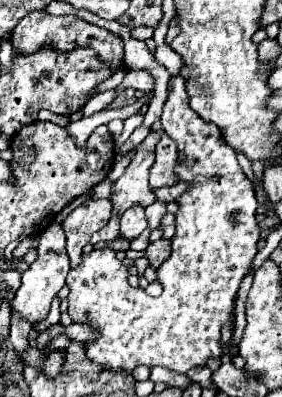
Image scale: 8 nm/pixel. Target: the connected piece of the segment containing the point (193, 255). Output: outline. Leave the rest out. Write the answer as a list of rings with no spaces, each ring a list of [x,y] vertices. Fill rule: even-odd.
[[[172,76],[168,84],[168,98],[162,110],[162,128],[164,132],[176,140],[180,156],[176,174],[180,180],[192,184],[176,202],[180,210],[176,212],[176,234],[171,239],[171,254],[160,266],[160,282],[164,292],[160,298],[152,298],[144,288],[132,288],[128,284],[128,268],[118,260],[116,252],[109,248],[95,249],[84,254],[82,264],[68,272],[66,284],[70,286],[68,294],[68,314],[72,322],[92,326],[98,336],[94,340],[84,342],[86,358],[104,366],[110,372],[132,372],[136,366],[144,364],[148,368],[162,366],[172,372],[188,372],[196,366],[206,366],[212,358],[222,358],[222,326],[228,324],[234,316],[236,292],[240,288],[242,278],[246,276],[254,256],[258,254],[256,242],[260,238],[260,226],[254,220],[254,212],[258,208],[256,194],[252,182],[246,178],[242,168],[236,162],[234,150],[222,146],[218,126],[212,122],[204,122],[188,104],[186,80],[182,76]]]

